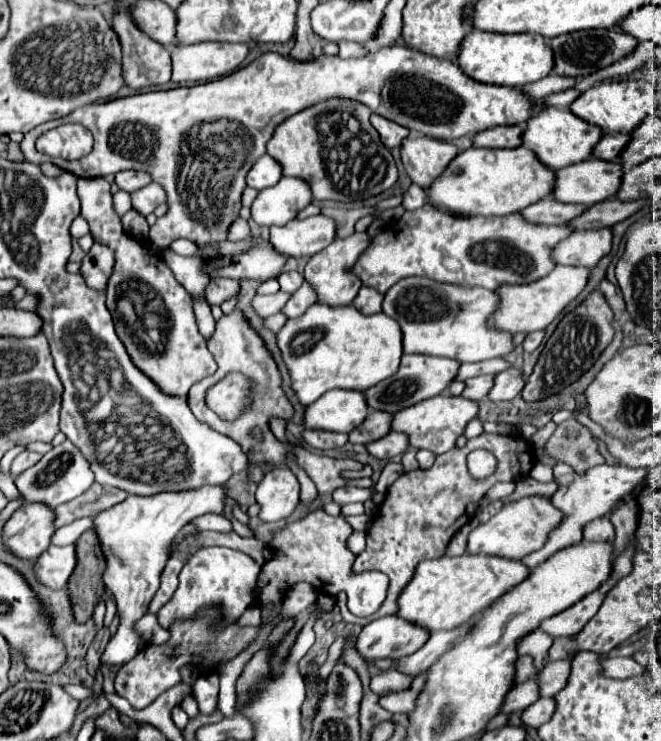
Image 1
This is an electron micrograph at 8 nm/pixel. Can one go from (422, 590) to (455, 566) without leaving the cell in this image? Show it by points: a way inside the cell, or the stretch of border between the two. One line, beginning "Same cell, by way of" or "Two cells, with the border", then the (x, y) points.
Same cell, by way of (429, 583)

